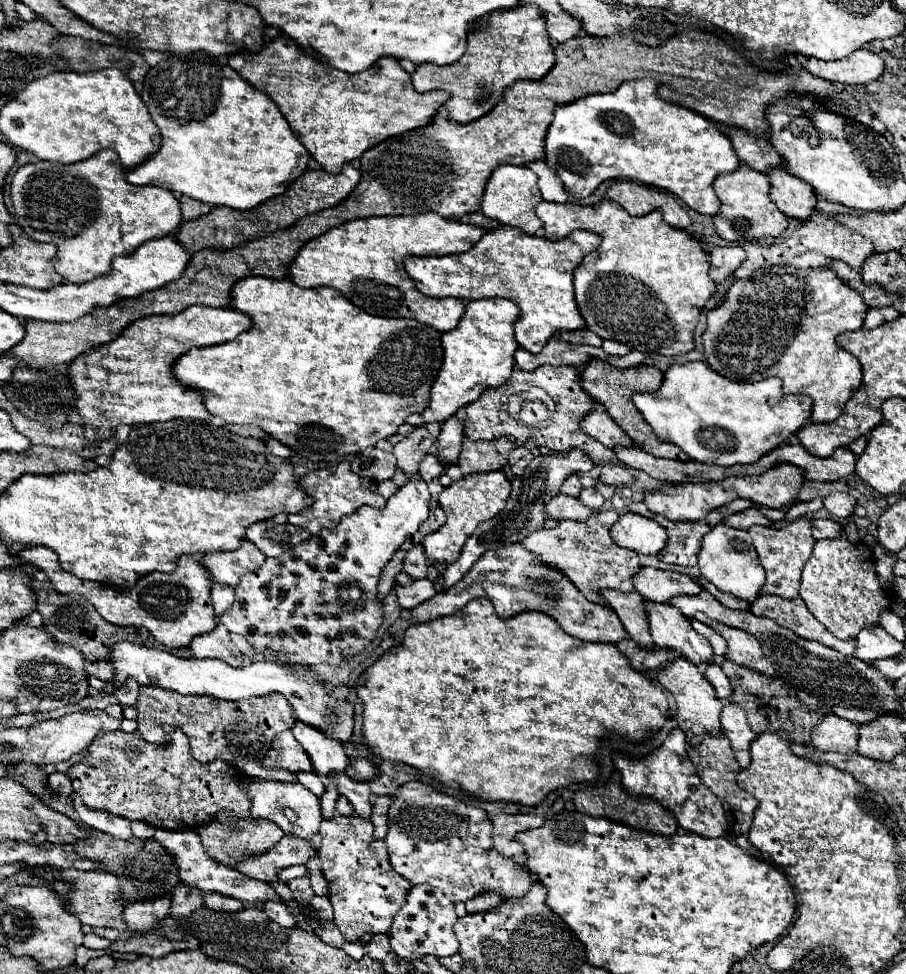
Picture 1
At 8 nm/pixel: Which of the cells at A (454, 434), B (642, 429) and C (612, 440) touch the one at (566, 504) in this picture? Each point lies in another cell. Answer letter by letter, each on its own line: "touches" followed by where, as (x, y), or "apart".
A: apart
B: apart
C: apart

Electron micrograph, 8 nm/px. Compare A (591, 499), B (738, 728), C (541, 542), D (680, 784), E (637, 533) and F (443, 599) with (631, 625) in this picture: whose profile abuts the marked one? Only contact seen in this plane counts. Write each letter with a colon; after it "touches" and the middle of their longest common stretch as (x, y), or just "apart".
A: apart
B: apart
C: touches (614, 589)
D: apart
E: apart
F: touches (619, 619)

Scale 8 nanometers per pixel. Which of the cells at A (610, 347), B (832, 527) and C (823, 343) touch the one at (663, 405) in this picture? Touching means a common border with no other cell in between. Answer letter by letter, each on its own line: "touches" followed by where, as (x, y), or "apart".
A: apart
B: apart
C: touches (761, 380)

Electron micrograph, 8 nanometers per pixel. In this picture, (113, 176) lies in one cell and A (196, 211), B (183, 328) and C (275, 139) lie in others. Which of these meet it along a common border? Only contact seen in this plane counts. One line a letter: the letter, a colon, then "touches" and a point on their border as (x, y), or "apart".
A: touches (180, 208)
B: apart
C: touches (149, 185)

